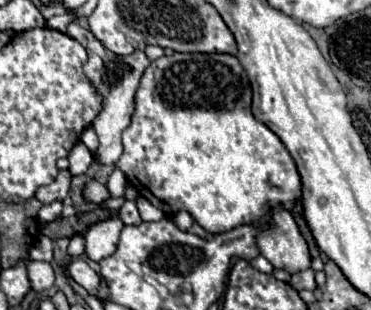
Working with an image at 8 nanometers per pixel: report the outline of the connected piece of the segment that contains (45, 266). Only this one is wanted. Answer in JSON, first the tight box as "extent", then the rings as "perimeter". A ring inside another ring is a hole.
{"extent":[29,260,55,292],"perimeter":[[[31,260],[29,266],[29,280],[31,280],[31,288],[35,292],[43,292],[47,288],[53,286],[53,280],[55,280],[55,274],[53,274],[53,268],[49,262],[37,262],[37,260]]]}

